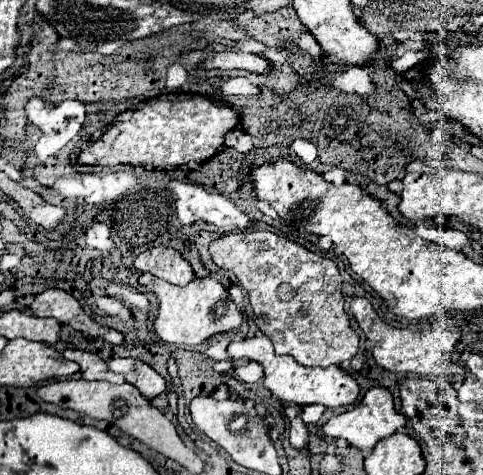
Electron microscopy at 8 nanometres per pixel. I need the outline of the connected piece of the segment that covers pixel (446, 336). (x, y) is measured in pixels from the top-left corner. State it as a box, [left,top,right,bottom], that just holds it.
[350,298,464,376]

